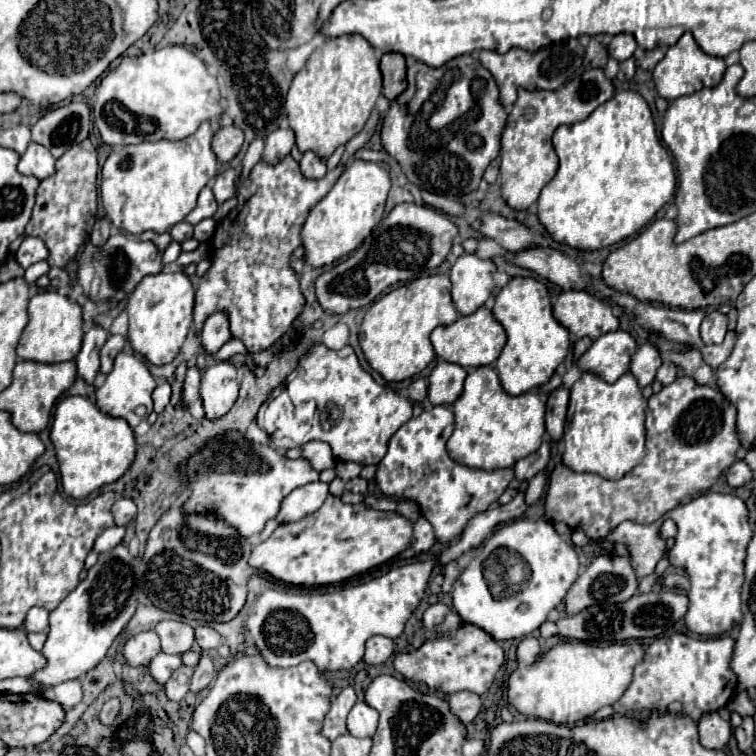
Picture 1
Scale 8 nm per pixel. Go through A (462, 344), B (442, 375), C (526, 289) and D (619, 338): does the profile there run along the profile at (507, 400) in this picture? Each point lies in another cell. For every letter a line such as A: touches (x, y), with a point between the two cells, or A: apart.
A: touches (480, 366)
B: touches (461, 389)
C: touches (505, 389)
D: apart

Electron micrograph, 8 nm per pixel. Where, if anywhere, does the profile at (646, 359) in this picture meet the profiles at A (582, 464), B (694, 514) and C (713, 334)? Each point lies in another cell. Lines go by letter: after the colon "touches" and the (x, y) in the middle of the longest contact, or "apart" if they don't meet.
A: touches (635, 379)
B: apart
C: apart

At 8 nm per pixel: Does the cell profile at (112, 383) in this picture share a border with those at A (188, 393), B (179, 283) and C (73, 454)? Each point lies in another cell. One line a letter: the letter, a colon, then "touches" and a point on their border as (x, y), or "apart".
A: apart
B: touches (138, 355)
C: touches (111, 414)

